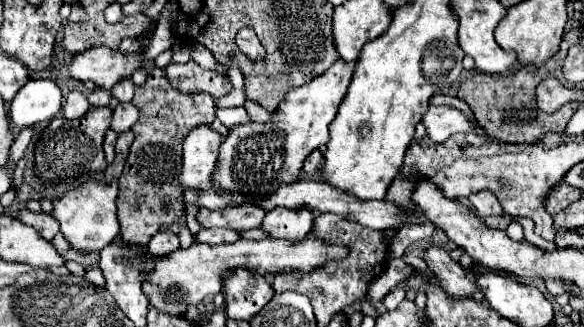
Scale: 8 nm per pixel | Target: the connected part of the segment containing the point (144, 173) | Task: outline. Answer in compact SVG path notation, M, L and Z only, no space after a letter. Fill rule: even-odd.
M154 67L146 83L136 87L136 95L132 99L132 103L140 109L140 119L132 127L136 139L118 179L118 223L124 243L146 245L160 227L172 225L180 219L184 213L180 197L184 189L178 185L176 177L182 165L182 143L194 127L216 119L216 105L210 93L180 93L178 89L172 89L166 79L166 73ZM164 201L172 205L164 205Z

